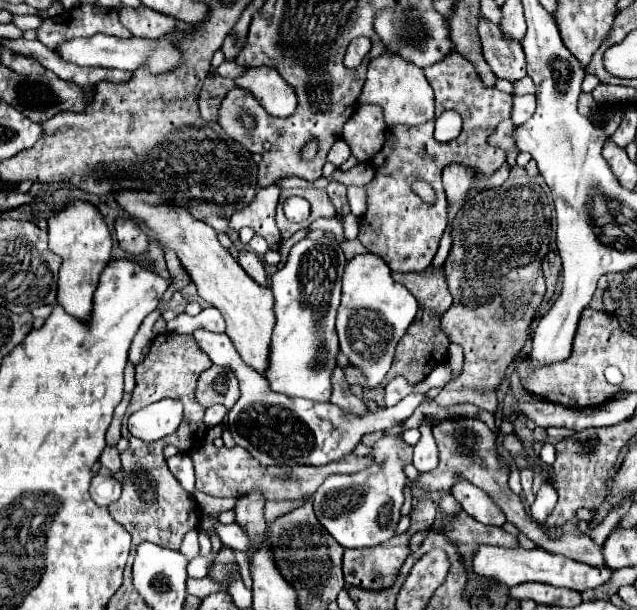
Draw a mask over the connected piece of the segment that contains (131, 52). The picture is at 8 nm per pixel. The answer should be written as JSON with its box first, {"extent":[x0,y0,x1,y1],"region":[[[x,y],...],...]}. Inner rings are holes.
{"extent":[55,34,181,74],"region":[[[95,34],[89,38],[71,38],[55,48],[61,60],[67,60],[71,64],[79,66],[101,66],[101,68],[119,68],[127,72],[135,72],[139,66],[149,64],[149,72],[161,74],[173,70],[179,62],[181,56],[177,48],[169,40],[143,40],[143,38],[117,38],[117,36],[107,36],[107,34]]]}

